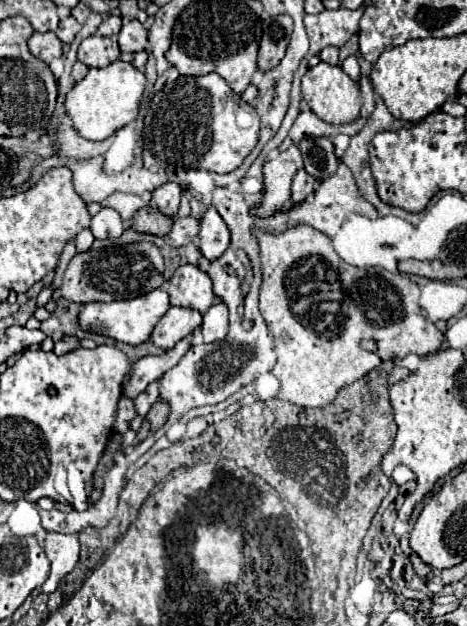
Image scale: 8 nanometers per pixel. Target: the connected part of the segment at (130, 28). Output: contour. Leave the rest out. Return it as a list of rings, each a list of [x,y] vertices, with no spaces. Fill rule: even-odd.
[[[125,20],[123,28],[119,32],[119,48],[121,52],[139,52],[145,50],[147,44],[147,30],[137,20]]]

